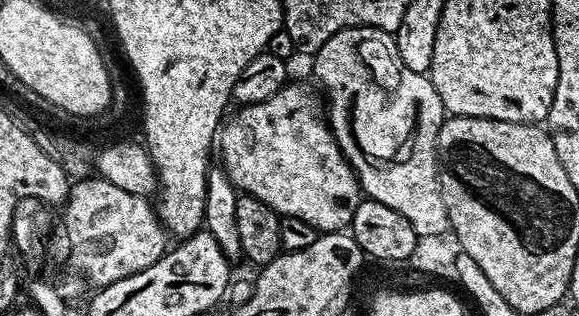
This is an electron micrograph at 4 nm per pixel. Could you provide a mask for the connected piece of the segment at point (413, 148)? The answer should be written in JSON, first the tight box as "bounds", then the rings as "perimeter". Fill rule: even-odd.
{"bounds":[313,26,449,238],"perimeter":[[[348,26],[345,30],[335,32],[323,48],[319,48],[313,62],[313,74],[325,85],[324,97],[327,99],[327,125],[333,131],[335,140],[343,152],[343,156],[349,161],[349,167],[357,173],[357,181],[361,183],[361,189],[366,199],[379,201],[388,208],[393,208],[399,212],[400,216],[405,216],[408,223],[417,233],[418,238],[423,236],[438,235],[449,230],[449,217],[447,216],[447,204],[443,204],[443,192],[441,191],[441,176],[437,164],[437,137],[439,128],[445,123],[447,111],[443,100],[439,100],[439,92],[435,92],[433,81],[425,74],[411,72],[407,64],[403,64],[403,56],[398,39],[388,30],[380,30],[374,26]]]}

